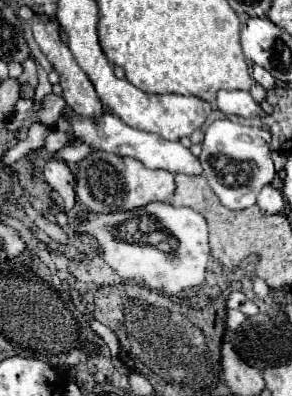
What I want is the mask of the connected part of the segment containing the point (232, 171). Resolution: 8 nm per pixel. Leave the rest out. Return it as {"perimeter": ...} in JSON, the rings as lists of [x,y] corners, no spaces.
{"perimeter":[[[219,119],[205,131],[203,151],[199,155],[207,183],[219,201],[229,209],[245,209],[255,205],[261,187],[269,185],[275,177],[275,167],[269,151],[271,135],[259,127],[243,127],[229,119]]]}

